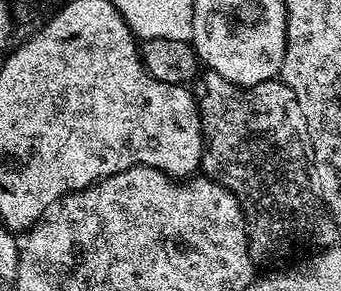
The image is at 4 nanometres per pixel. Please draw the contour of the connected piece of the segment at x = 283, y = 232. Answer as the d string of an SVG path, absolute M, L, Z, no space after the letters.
M206 70L204 74L200 76L202 96L199 110L205 150L201 152L200 170L208 178L222 183L239 201L245 218L249 256L253 258L254 264L285 259L297 247L297 198L301 195L301 186L307 183L307 159L301 156L303 143L297 140L293 123L289 120L293 91L280 78L268 79L250 87L236 87L234 83L219 77L219 73Z

